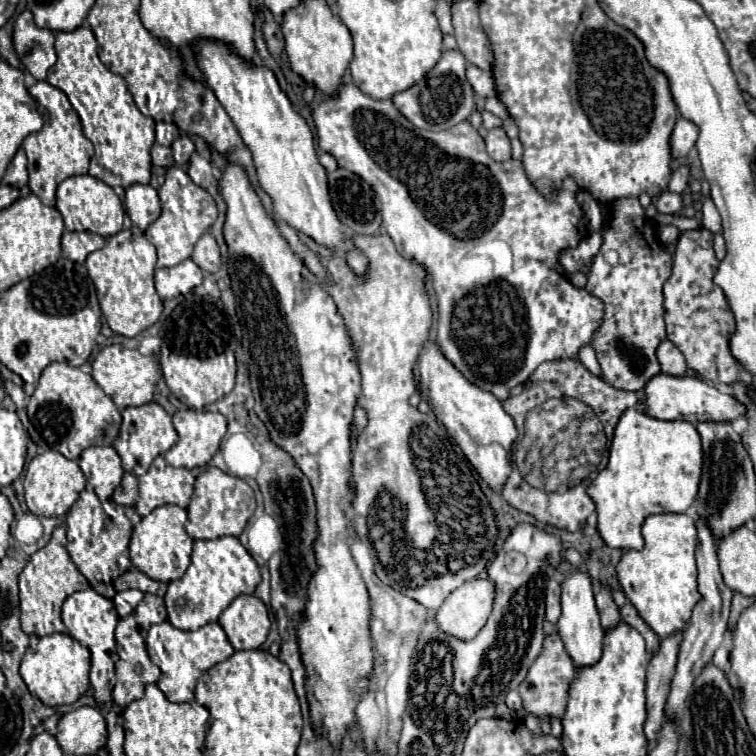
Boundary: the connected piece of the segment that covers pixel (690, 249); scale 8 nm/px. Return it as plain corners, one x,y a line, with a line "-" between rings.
697,228
679,236
673,272
663,288
665,324
667,338
683,352
687,366
695,370
701,380
713,384
733,384
741,368
729,352
729,334
735,330
735,320
723,290
713,284
717,266
719,260
713,254
713,234
709,230

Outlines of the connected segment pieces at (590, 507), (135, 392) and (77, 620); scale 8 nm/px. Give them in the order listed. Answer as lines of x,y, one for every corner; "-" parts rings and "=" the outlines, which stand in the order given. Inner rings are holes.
511,472
509,478
507,478
507,482
505,482
503,488
501,488
501,498
503,498
507,504
511,504
513,508
531,514
531,516
533,516
537,522
541,522
541,524
549,524
549,526
553,526
553,528
567,530
567,532
577,532
577,530
587,522
587,518
595,512
595,504
593,504
593,500
587,496
586,489
588,485
589,481
587,478
580,483
579,486
573,486
573,488
569,488
569,490
563,492
563,494
557,494
557,492
547,494
547,492
543,492
543,490
537,490
537,488
529,486
529,484
521,478
519,472
=
119,344
103,348
95,356
91,368
93,368
93,372
91,372
93,380
115,402
119,412
123,412
129,406
141,406
141,404
151,402
155,384
157,384
157,380
161,376
159,364
157,364
157,360
153,356
143,356
139,350
129,350
129,348
123,348
=
93,588
81,590
71,594
61,609
61,618
65,622
65,626
69,628
69,634
81,642
81,646
87,646
91,652
91,688
93,688
93,698
99,706
107,708
111,704
111,690
109,690
109,682
115,676
115,663
118,660
117,646
115,636
115,628
119,622
117,610
113,606
111,600
107,600
105,596
97,594

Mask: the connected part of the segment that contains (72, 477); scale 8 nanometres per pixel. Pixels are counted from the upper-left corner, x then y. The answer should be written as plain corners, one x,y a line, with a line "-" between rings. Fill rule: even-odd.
55,450
37,454
25,470
25,504
35,516
65,516
73,502
79,498
79,492
85,488
85,476
77,462
65,458

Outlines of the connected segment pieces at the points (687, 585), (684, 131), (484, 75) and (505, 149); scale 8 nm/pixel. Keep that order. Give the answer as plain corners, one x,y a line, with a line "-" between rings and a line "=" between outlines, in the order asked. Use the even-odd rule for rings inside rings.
651,514
643,522
643,538
643,550
627,550
621,556
617,578
627,600
639,610
643,622
647,622
657,636
665,638
689,622
691,610
701,598
697,592
695,520
687,514
=
679,118
671,134
671,154
673,158
683,158
691,152
699,138
699,128
685,118
=
469,66
467,68
467,80
469,80
469,84
473,86
473,90
479,96
483,96
483,98
495,96
495,84
493,84
493,74
491,72
479,70
475,66
=
503,128
489,130
489,134
485,136
485,144
487,144
487,154
491,158
495,158
495,160
509,160
511,158
509,138
503,132

